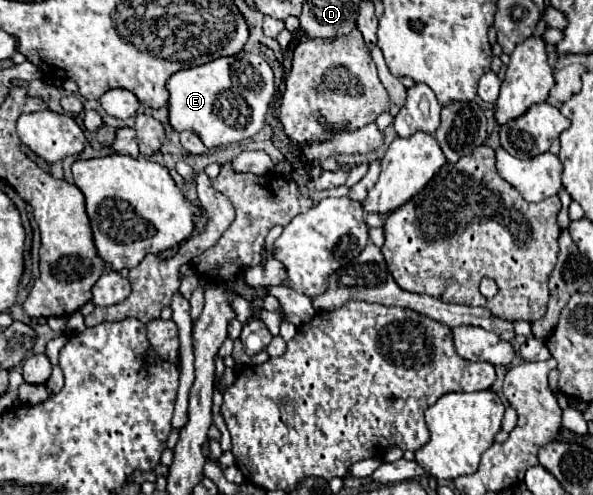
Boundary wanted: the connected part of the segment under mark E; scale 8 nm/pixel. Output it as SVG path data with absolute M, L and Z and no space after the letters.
M241 51L235 57L221 57L199 67L177 71L169 79L169 123L177 131L193 131L207 147L241 143L257 135L265 125L271 99L275 97L273 71L259 55Z

